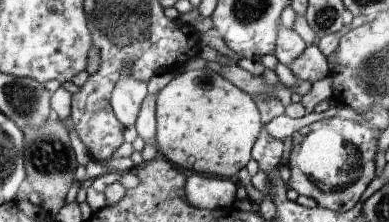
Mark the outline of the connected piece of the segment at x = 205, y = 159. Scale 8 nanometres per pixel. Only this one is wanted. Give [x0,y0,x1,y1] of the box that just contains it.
[156,69,262,179]

